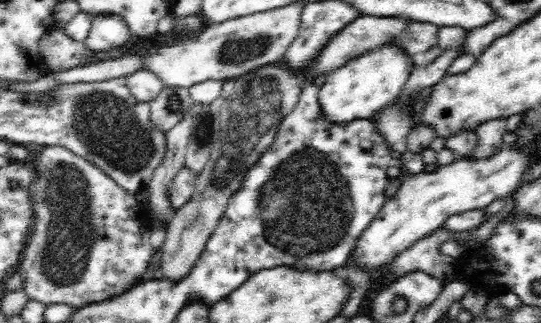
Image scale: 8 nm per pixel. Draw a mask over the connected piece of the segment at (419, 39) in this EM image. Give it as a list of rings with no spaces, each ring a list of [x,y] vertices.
[[[410,20],[394,41],[401,44],[411,56],[420,58],[425,51],[438,46],[439,26]]]

